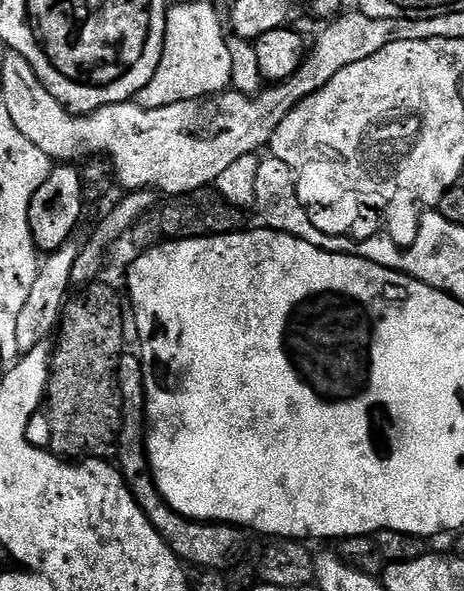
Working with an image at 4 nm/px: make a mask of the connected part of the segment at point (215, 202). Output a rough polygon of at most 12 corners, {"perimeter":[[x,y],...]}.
{"perimeter":[[214,187],[161,202],[134,224],[139,250],[236,233],[243,210]]}

